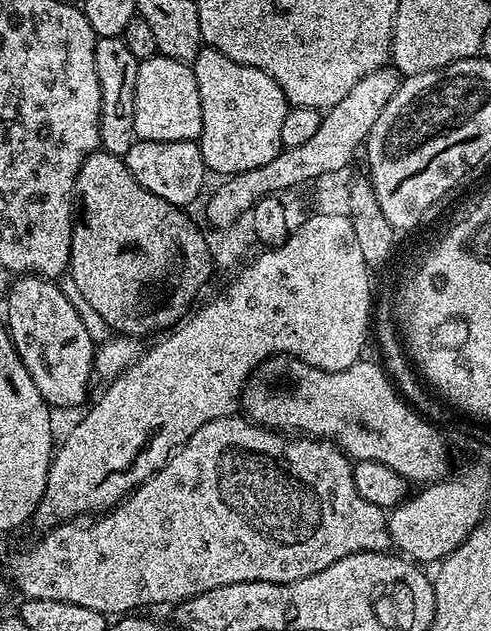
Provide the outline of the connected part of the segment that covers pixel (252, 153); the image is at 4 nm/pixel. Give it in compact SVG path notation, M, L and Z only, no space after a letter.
M202 46L200 53L191 61L195 73L195 85L199 85L199 105L203 109L203 129L199 146L206 168L217 177L228 177L247 173L251 169L259 169L267 165L267 161L275 161L277 154L283 150L281 133L283 117L287 117L290 105L285 99L283 89L263 69L255 69L251 65L243 65L239 61L231 61L214 47Z

